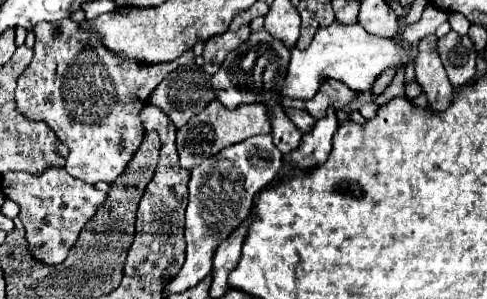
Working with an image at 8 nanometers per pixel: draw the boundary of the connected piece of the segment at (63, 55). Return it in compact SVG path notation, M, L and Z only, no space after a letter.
M72 19L54 21L54 23L38 23L34 27L36 45L34 45L34 59L28 69L22 73L18 87L16 87L16 109L28 121L44 121L64 143L70 153L66 157L66 171L84 183L96 185L98 181L112 183L118 175L122 175L128 167L128 161L138 151L144 139L144 127L140 121L140 109L148 105L152 89L176 67L192 65L194 53L188 51L180 55L170 65L140 65L138 61L116 61L112 53L108 53L100 41L96 41L94 33L80 31L78 23Z

